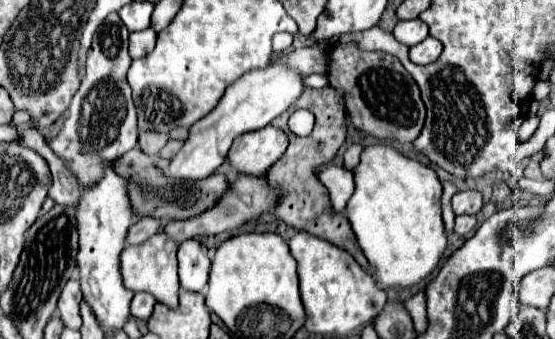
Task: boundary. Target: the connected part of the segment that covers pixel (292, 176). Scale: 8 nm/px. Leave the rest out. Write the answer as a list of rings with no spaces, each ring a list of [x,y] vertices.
[[[307,88],[301,96],[301,100],[295,104],[295,108],[307,108],[315,114],[315,128],[307,138],[299,138],[293,132],[289,132],[287,128],[287,118],[289,114],[281,114],[279,118],[275,118],[271,124],[275,128],[281,128],[287,136],[289,136],[289,148],[287,152],[281,156],[279,162],[275,162],[269,172],[267,172],[267,182],[271,188],[279,188],[279,200],[277,206],[273,210],[273,214],[283,220],[285,224],[297,228],[297,230],[305,230],[313,236],[319,236],[343,250],[347,250],[357,262],[361,262],[361,266],[371,272],[369,260],[365,258],[363,250],[357,244],[357,238],[349,226],[349,220],[343,214],[335,214],[329,202],[329,192],[327,188],[319,182],[317,178],[317,168],[331,162],[337,154],[337,150],[341,148],[341,144],[345,142],[347,136],[347,126],[345,126],[345,94],[337,88],[323,88],[323,90],[315,90],[315,88]]]

